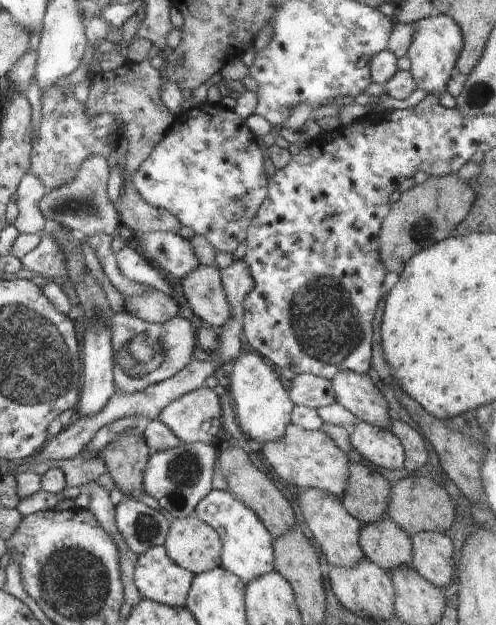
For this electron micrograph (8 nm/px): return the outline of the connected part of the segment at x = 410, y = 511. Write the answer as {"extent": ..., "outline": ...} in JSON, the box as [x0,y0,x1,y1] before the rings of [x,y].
{"extent":[385,474,455,537],"outline":[[[415,474],[391,484],[391,498],[385,512],[408,537],[423,531],[445,533],[453,526],[455,508],[442,484]]]}

